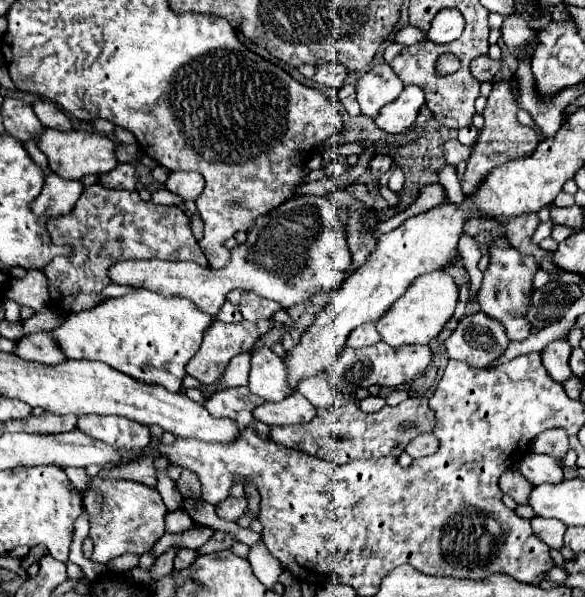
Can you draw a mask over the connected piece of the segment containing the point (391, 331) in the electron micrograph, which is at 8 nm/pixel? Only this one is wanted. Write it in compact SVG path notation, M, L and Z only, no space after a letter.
M436 270L418 276L404 296L400 296L388 312L376 322L376 330L388 346L404 346L404 344L428 344L432 338L436 338L444 324L452 318L454 308L458 304L458 288L448 274L448 270Z

